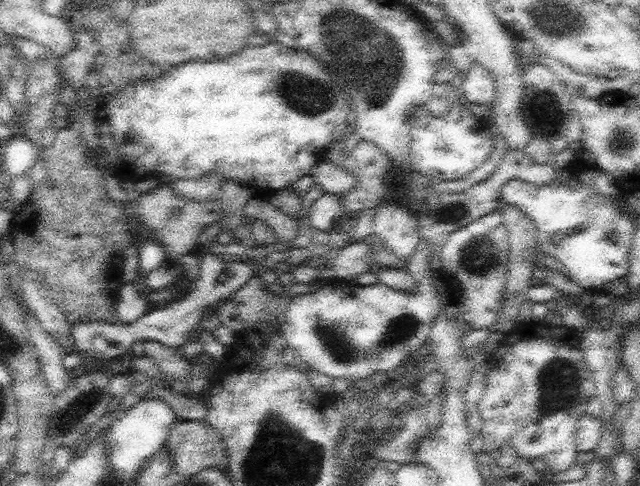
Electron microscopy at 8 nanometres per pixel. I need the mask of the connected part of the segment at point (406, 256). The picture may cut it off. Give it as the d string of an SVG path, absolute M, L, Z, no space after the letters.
M394 199L378 205L378 209L375 210L373 236L380 238L389 252L398 255L405 262L406 269L409 267L411 255L416 251L421 241L416 215L410 213L404 205L396 205Z

